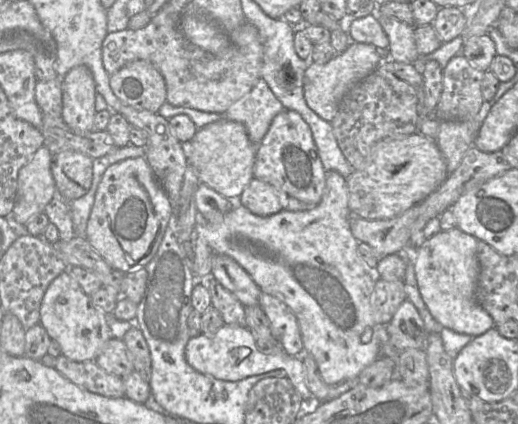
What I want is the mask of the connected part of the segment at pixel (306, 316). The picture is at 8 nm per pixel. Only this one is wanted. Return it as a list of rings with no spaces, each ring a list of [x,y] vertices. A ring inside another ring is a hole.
[[[327,171],[325,176],[325,189],[321,201],[306,210],[288,211],[282,210],[278,213],[259,216],[247,208],[242,206],[239,202],[234,202],[232,209],[225,215],[221,223],[208,223],[197,211],[197,224],[194,228],[194,246],[193,256],[191,258],[191,269],[198,281],[206,281],[211,276],[211,259],[214,254],[222,254],[233,258],[253,279],[263,293],[267,293],[281,299],[287,307],[295,314],[301,332],[301,337],[304,346],[303,354],[311,355],[319,368],[322,379],[329,386],[335,386],[343,381],[355,379],[359,374],[375,362],[381,354],[381,346],[384,339],[387,337],[386,326],[375,322],[374,313],[372,309],[372,294],[376,282],[374,272],[368,269],[359,257],[358,241],[352,235],[350,229],[351,211],[348,207],[348,187],[346,178],[336,171]],[[366,329],[371,329],[372,337],[368,343],[361,341],[361,335]]]

